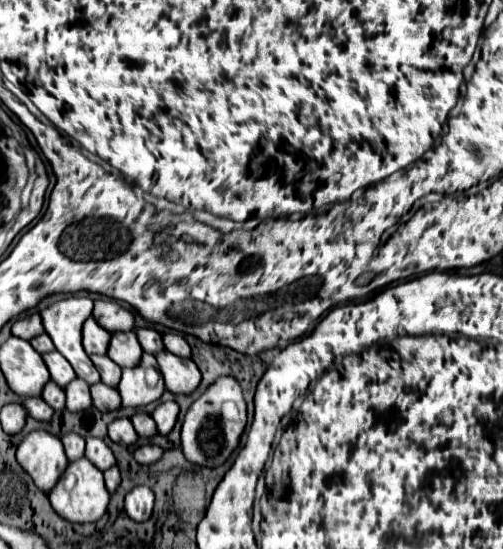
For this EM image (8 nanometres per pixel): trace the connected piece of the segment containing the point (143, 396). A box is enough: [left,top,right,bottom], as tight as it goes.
[117,353,165,407]

